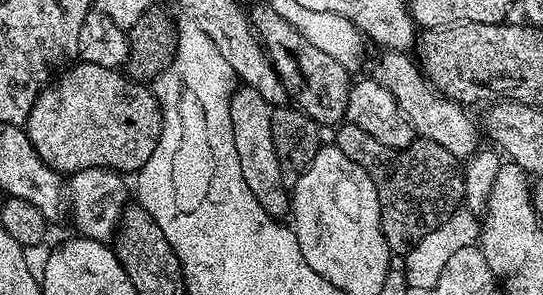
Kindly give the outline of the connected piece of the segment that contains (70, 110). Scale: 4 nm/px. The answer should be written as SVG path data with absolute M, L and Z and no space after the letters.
M83 61L72 66L59 76L60 83L49 82L34 101L34 109L30 109L26 130L38 157L42 157L46 165L61 173L95 167L109 167L112 171L121 173L139 171L142 165L146 165L146 161L150 161L150 153L154 153L158 137L162 133L164 118L153 88L143 82L136 82L115 67L90 65Z

